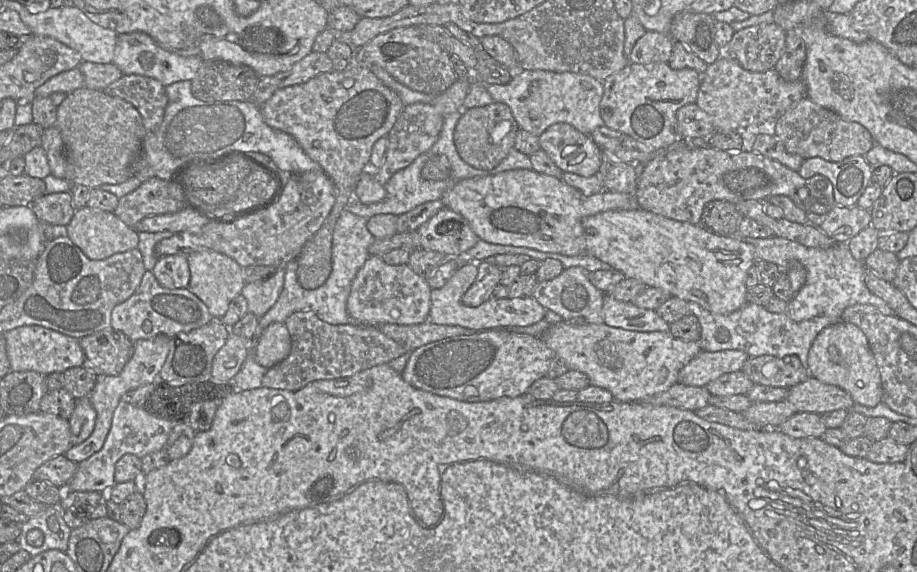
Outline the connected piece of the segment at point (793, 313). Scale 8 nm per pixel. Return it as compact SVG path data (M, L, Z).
M734 234L729 237L750 244L756 263L767 261L781 269L787 269L792 262L799 262L806 269L806 280L782 313L771 313L762 306L747 302L730 314L715 314L695 302L687 302L688 314L694 315L700 323L699 345L704 352L742 350L749 358L762 355L779 358L796 355L807 368L808 352L815 337L825 327L840 321L842 312L847 307L869 304L884 315L896 316L894 310L882 298L869 291L865 284L866 266L863 261L854 259L847 243L835 243L830 248L819 249L805 247L776 236L753 239Z

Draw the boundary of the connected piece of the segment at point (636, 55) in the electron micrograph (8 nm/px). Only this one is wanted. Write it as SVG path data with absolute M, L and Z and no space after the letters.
M647 31L633 47L628 57L629 63L668 63L672 56L674 43L670 34Z

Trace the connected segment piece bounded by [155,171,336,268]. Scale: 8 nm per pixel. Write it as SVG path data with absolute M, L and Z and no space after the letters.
M324 171L292 173L285 178L281 198L272 206L230 224L208 222L201 228L173 234L156 245L156 256L189 256L209 250L232 258L242 268L283 267L298 256L305 243L323 225L336 202L334 183Z

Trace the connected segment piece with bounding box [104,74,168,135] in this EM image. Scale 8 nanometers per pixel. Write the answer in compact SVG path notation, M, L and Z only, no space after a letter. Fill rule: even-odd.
M136 74L123 75L104 92L124 99L138 110L146 135L153 133L162 123L168 99L165 86L156 79Z

